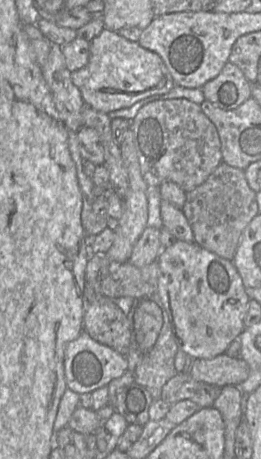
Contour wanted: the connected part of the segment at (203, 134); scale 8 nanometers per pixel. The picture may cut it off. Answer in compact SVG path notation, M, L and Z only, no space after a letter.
M188 99L156 100L145 104L131 121L131 128L141 174L148 187L159 187L162 182L171 181L189 192L201 185L222 163L221 143L215 125L203 113L199 104Z

